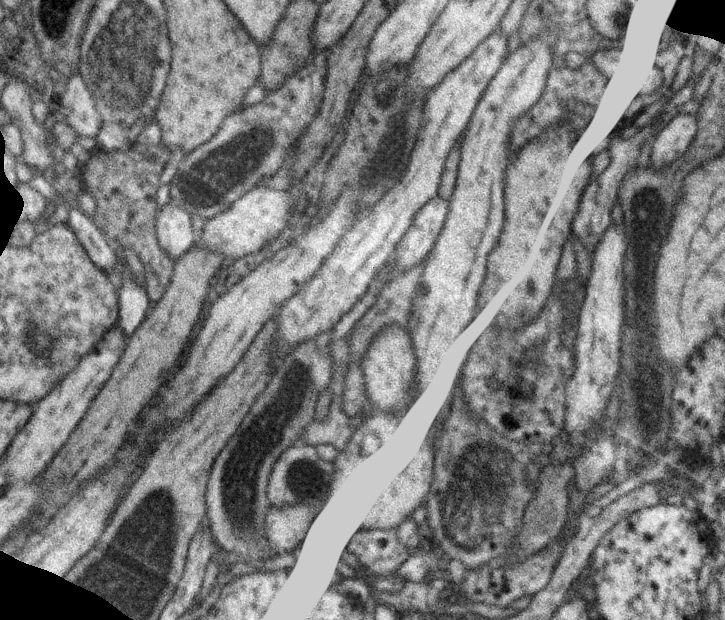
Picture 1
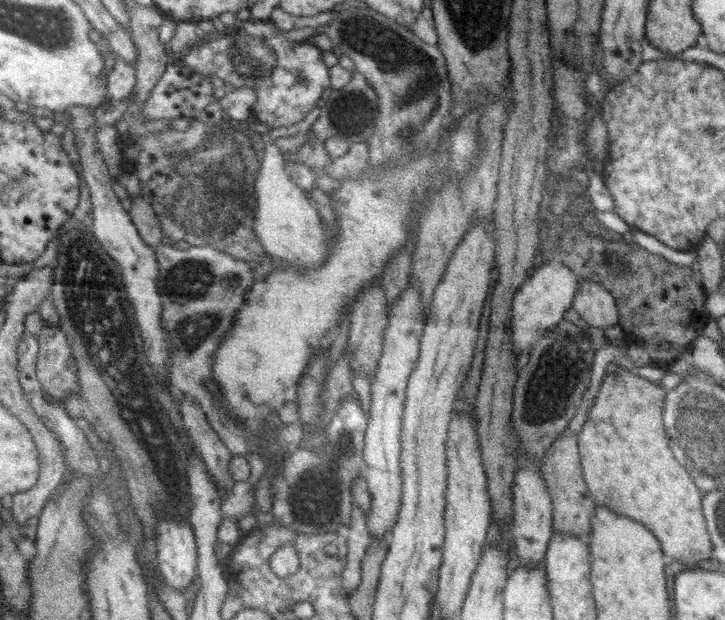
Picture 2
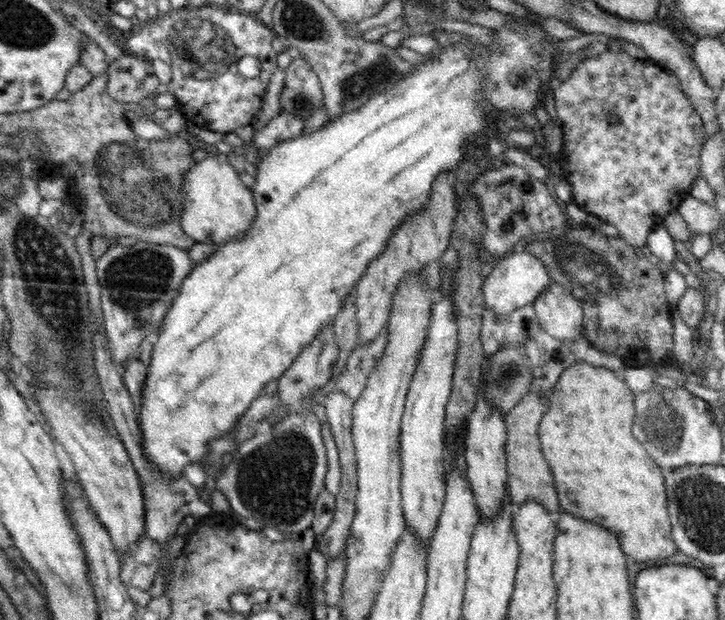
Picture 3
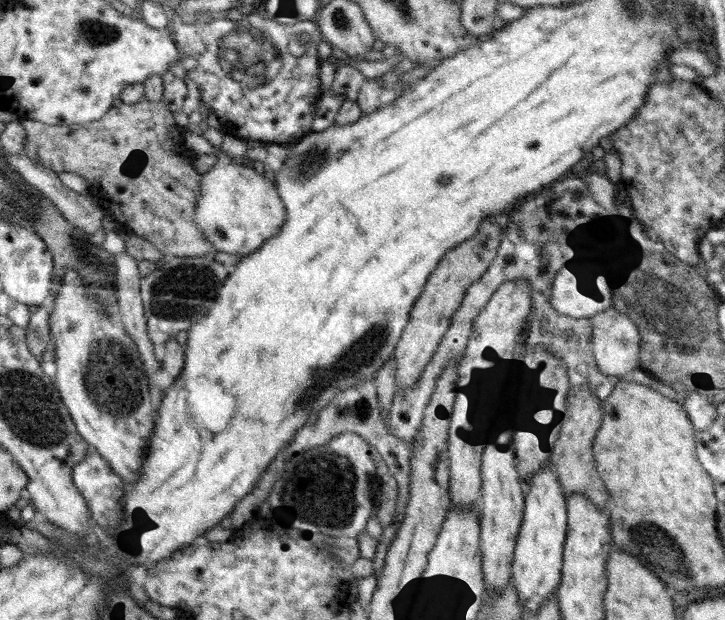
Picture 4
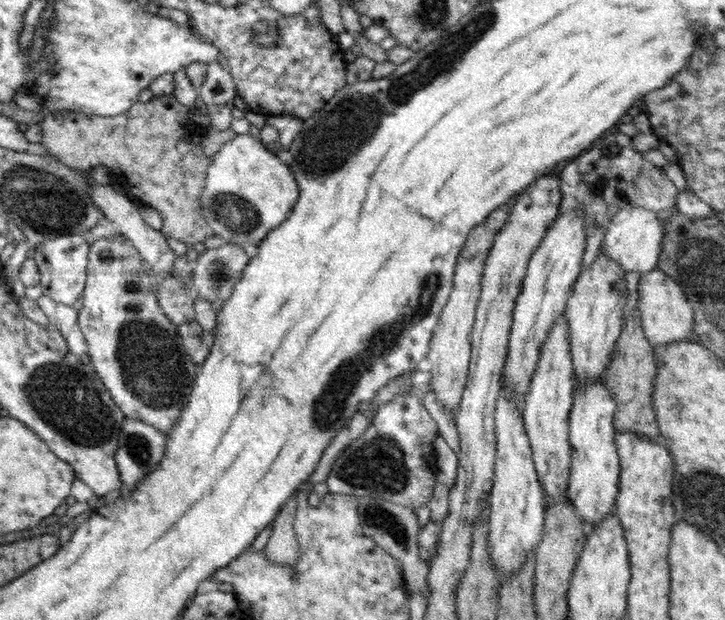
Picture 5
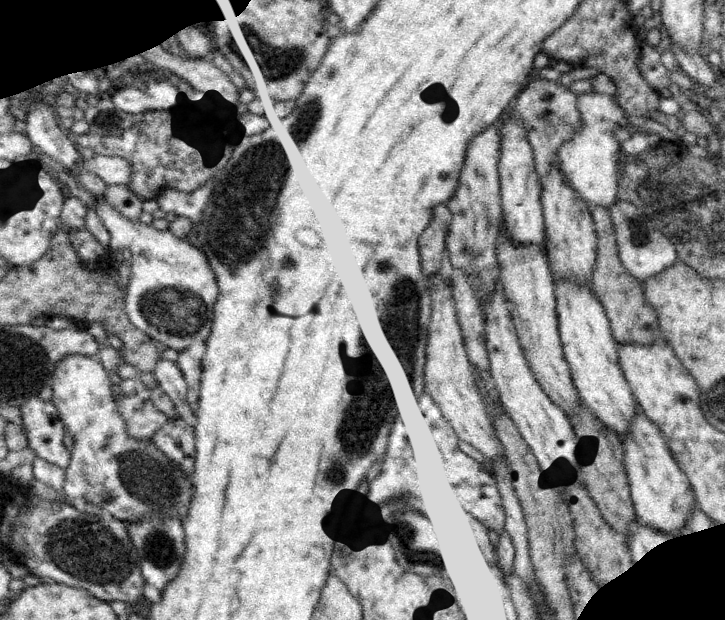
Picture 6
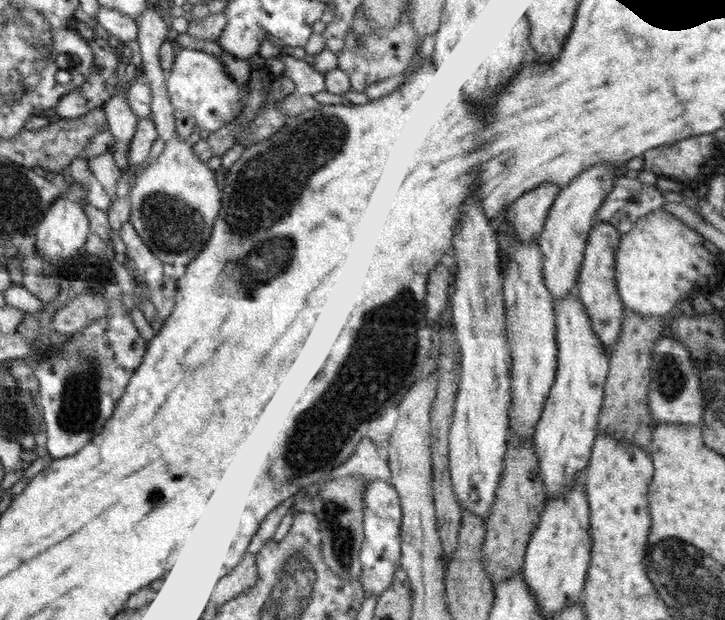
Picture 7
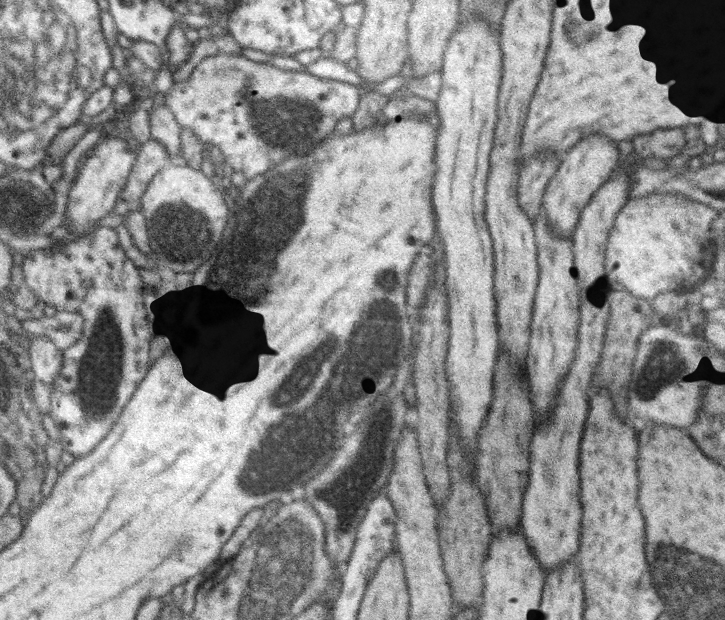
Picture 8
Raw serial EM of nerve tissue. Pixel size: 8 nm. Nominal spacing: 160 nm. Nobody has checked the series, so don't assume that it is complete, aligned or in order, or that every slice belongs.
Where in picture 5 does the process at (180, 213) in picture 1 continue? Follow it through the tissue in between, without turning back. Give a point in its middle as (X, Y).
(666, 317)

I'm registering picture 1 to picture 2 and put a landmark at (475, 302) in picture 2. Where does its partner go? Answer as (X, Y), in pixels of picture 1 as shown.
(274, 258)

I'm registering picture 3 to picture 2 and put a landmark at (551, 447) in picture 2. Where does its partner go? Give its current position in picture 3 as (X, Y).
(506, 435)

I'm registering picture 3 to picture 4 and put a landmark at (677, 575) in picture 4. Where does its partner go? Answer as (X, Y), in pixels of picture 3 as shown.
(634, 561)

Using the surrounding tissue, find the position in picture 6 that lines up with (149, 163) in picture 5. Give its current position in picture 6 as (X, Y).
(84, 291)

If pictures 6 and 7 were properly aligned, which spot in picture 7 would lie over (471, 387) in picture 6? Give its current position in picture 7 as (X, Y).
(432, 431)

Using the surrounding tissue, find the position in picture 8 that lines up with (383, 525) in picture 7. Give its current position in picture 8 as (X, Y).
(377, 522)

